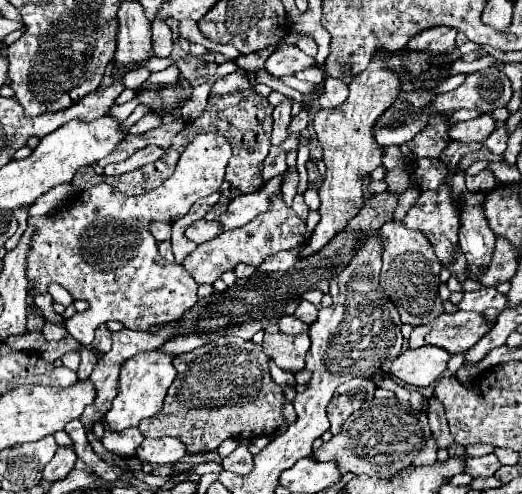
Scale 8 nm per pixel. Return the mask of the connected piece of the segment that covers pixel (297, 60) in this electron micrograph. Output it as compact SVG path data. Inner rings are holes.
M283 45L267 57L265 71L271 73L273 77L283 77L283 75L295 75L297 71L307 69L309 65L315 65L313 57L305 55L299 47Z

